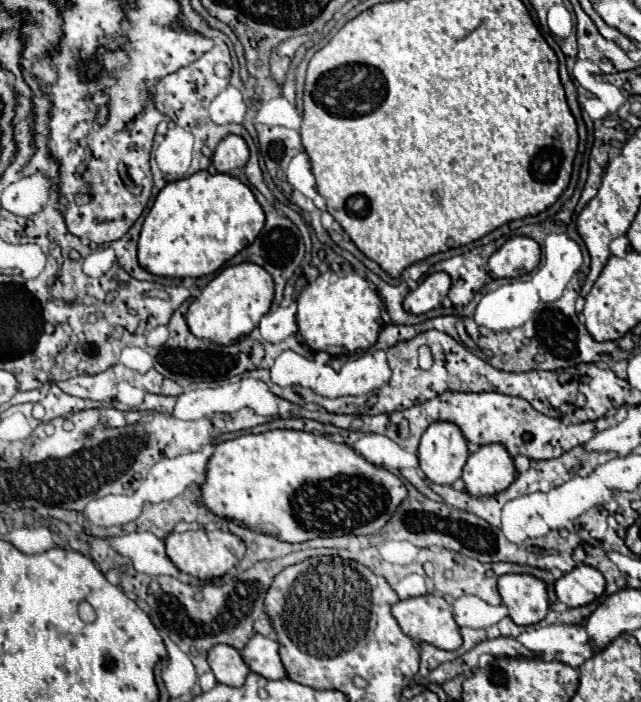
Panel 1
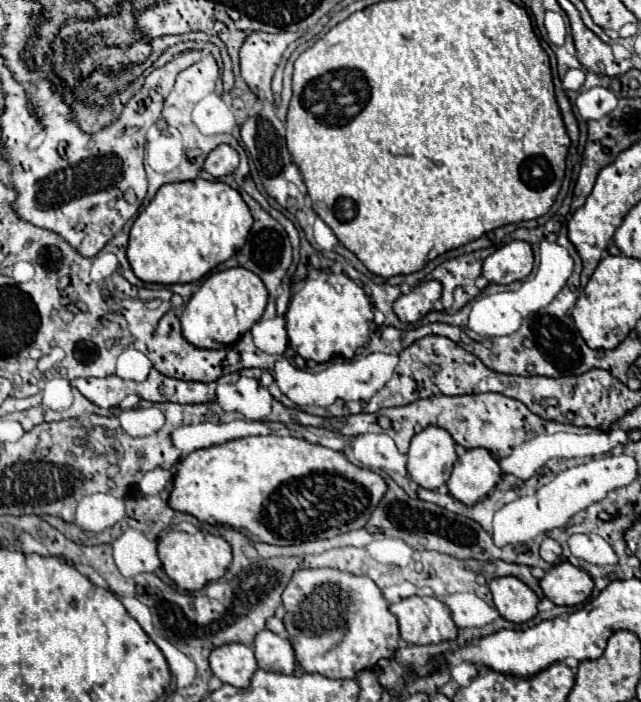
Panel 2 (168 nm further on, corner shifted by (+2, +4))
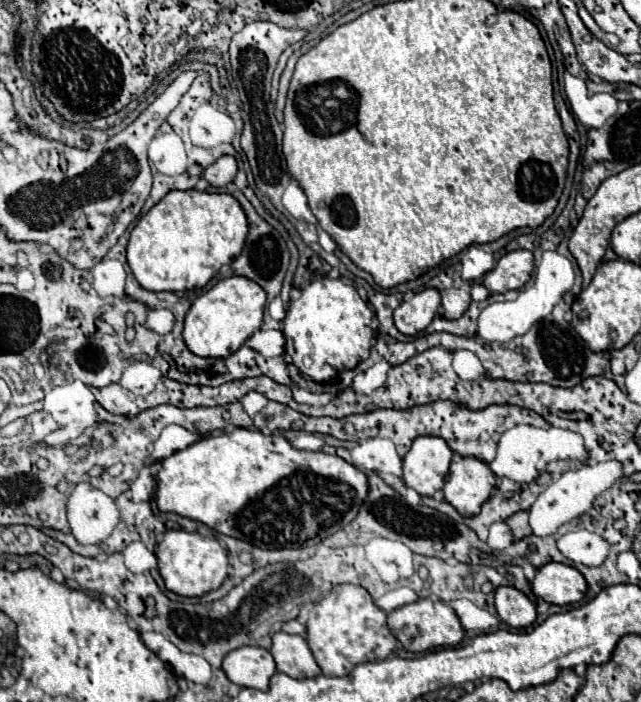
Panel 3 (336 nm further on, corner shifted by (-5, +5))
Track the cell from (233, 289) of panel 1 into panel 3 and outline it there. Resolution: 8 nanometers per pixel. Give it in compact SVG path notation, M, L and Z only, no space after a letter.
M243 276L219 280L209 292L201 294L191 304L185 316L185 346L201 358L227 358L237 352L255 330L259 330L265 302L265 290L259 284L253 284L253 280L245 280Z

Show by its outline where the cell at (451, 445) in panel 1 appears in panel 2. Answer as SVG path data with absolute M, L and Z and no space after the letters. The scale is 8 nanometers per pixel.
M430 425L430 427L422 429L420 433L416 433L410 441L410 449L408 449L406 455L408 455L408 475L410 475L410 479L414 479L424 489L438 489L444 483L448 483L452 467L458 461L456 443L454 443L452 435L446 429L436 427L436 425Z

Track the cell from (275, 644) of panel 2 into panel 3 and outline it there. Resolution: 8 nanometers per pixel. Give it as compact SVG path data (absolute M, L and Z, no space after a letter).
M277 632L277 636L273 636L271 654L277 662L277 670L291 678L303 680L303 678L315 678L321 674L321 668L317 666L307 646L307 640L303 636Z

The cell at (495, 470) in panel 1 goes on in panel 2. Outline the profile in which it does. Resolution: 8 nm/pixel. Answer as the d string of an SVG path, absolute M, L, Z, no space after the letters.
M468 449L462 457L458 457L458 463L448 479L448 489L458 501L474 505L480 497L490 493L500 479L500 463L488 449Z

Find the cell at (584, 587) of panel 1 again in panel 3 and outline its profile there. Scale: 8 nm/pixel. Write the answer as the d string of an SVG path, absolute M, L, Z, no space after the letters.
M549 562L537 570L535 578L531 580L531 590L549 604L565 606L583 600L587 582L573 566Z

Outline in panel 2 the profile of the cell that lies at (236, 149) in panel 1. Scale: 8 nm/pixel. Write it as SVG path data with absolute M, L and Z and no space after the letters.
M218 145L214 151L208 153L206 157L206 163L204 163L204 169L212 175L212 177L224 177L228 173L234 173L236 167L238 167L238 161L240 161L240 155L234 147L230 145Z

